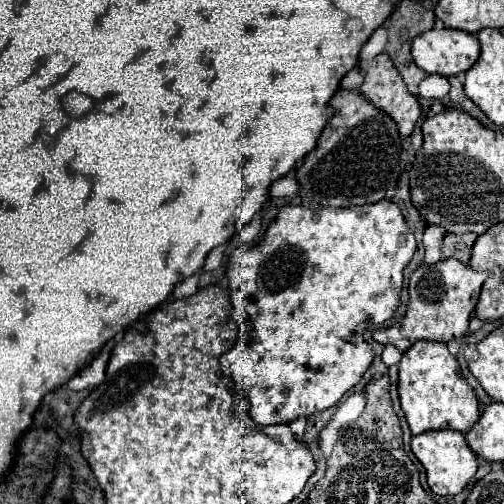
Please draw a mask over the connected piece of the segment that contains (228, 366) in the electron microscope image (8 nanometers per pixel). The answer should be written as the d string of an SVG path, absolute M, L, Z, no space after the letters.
M381 200L381 202L375 202L375 204L353 206L353 208L317 208L317 210L305 208L301 204L299 206L287 204L287 206L283 206L279 210L279 214L277 214L275 222L269 226L263 242L253 245L251 250L244 251L238 248L233 251L228 266L225 266L229 299L231 304L235 304L235 310L237 310L235 320L249 318L253 328L255 328L255 336L253 336L249 346L237 344L227 354L223 354L223 358L219 358L219 364L221 364L223 375L230 377L240 388L242 394L247 394L251 398L249 414L259 426L291 422L295 416L309 416L309 414L313 414L317 410L331 408L331 406L339 404L343 400L343 396L363 378L363 374L367 372L367 368L371 366L371 362L375 358L375 352L373 352L371 344L365 342L365 332L371 330L373 326L381 324L381 322L391 320L395 316L395 312L399 308L401 288L403 288L403 270L413 258L415 246L417 246L415 236L409 230L401 208L391 200Z

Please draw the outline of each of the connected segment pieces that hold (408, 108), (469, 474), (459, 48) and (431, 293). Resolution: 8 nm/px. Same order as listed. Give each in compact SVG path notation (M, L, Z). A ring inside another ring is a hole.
M383 52L375 56L375 66L369 68L359 90L365 98L369 98L377 108L383 108L397 122L401 136L409 136L413 132L417 118L421 116L421 104L417 96L407 90L389 54Z
M453 430L423 432L423 434L411 438L411 450L427 472L429 488L439 496L459 494L477 472L477 456L469 448L469 444L465 442L465 436L461 432L453 432Z
M443 28L443 30L429 30L429 32L421 32L419 36L415 36L413 44L411 44L411 54L415 64L425 70L427 74L439 74L439 76L457 76L459 72L469 70L477 58L479 58L481 46L477 42L475 34L463 32L463 30L453 30L453 28Z
M455 258L441 260L433 266L419 266L409 280L409 310L405 318L399 324L393 324L389 328L377 330L373 338L379 344L393 344L401 352L407 352L411 344L417 340L435 340L435 342L449 342L459 340L465 336L469 328L471 312L475 310L479 302L479 292L485 282L485 274L475 272L471 266L465 266L463 262Z

